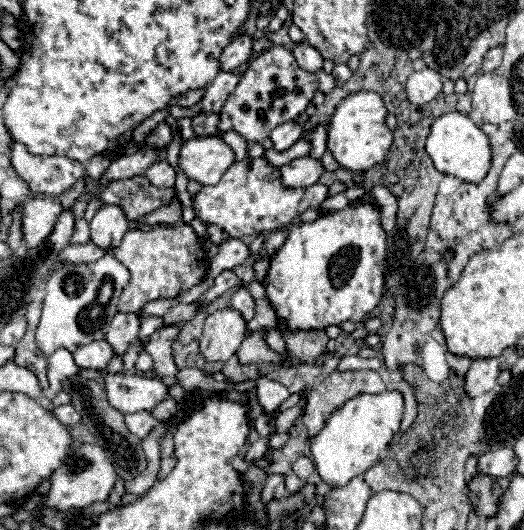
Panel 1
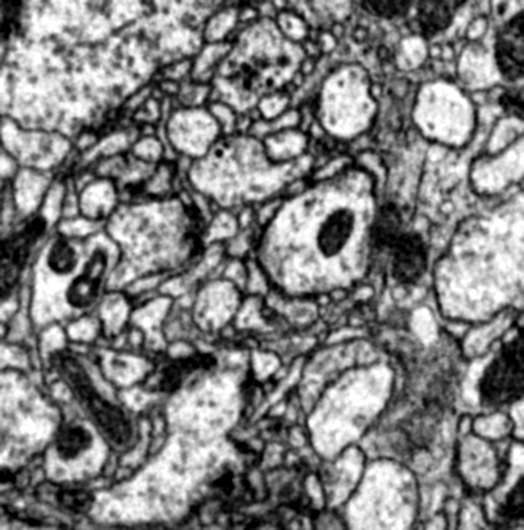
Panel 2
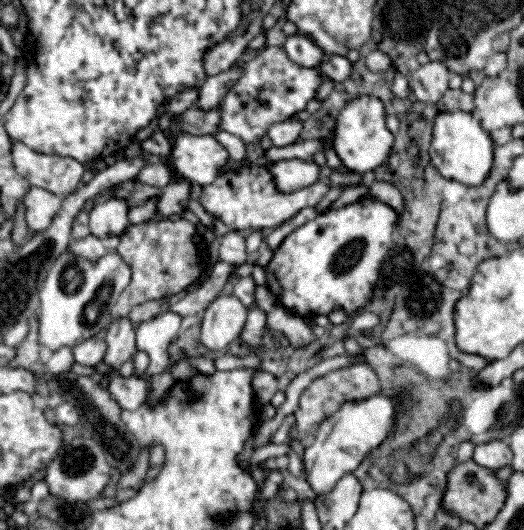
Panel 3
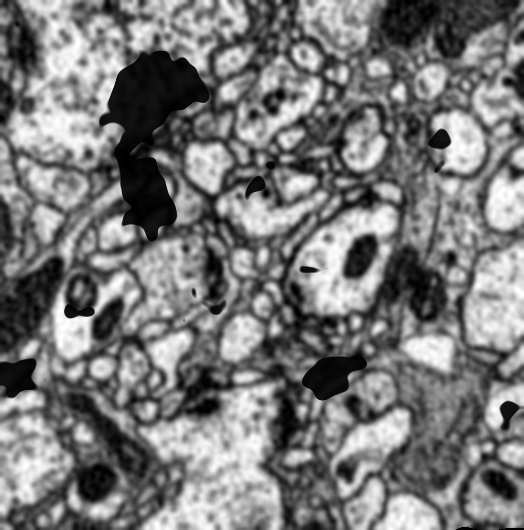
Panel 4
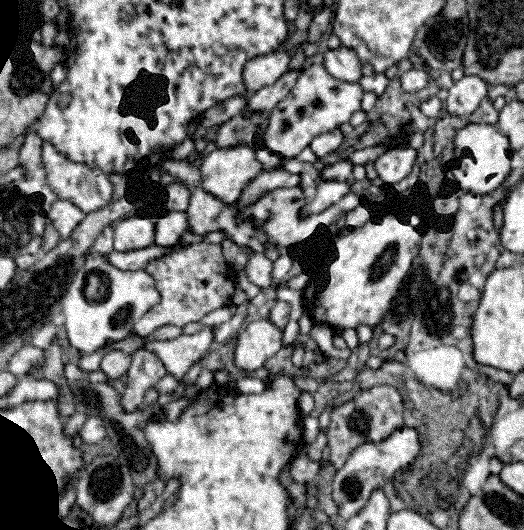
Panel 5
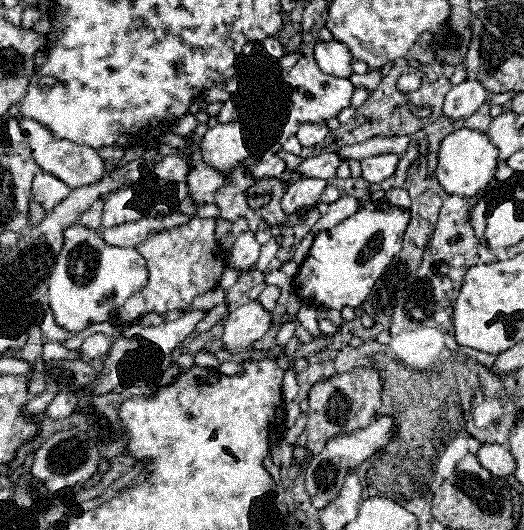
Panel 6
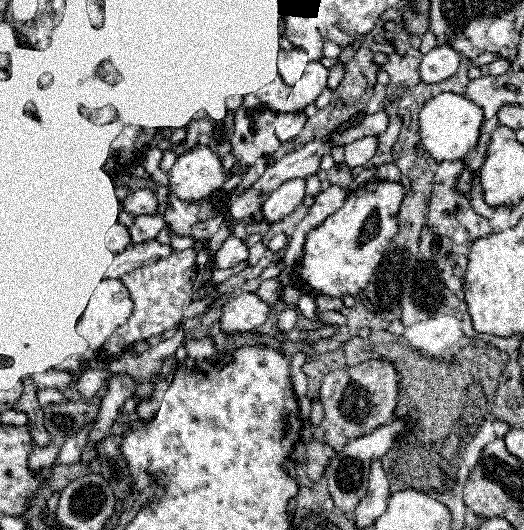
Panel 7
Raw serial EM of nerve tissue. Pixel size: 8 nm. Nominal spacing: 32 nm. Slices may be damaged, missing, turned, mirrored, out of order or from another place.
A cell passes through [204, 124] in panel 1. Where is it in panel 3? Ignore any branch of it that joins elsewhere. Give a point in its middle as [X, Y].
[196, 123]

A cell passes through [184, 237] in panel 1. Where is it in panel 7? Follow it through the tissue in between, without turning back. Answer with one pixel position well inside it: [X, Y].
[163, 293]

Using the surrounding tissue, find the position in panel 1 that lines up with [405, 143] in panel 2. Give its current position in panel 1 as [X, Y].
[417, 174]

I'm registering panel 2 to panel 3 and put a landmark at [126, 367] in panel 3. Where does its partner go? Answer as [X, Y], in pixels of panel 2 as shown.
[120, 344]

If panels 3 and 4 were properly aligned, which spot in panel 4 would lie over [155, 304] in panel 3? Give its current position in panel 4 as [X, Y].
[167, 322]

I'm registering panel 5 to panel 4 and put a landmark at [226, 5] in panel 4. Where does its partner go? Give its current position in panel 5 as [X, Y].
[265, 17]

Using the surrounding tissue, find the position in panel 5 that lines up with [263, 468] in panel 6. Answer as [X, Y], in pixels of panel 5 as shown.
[284, 485]

